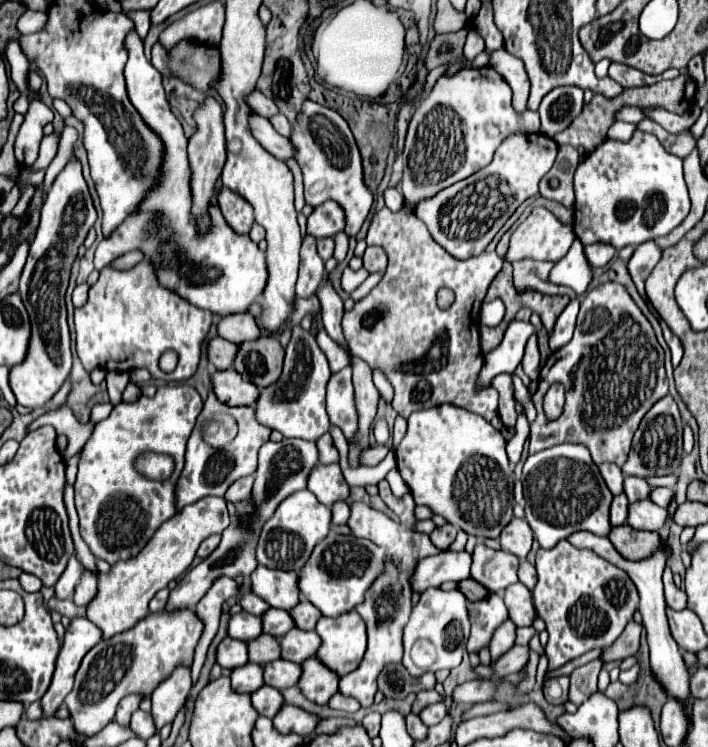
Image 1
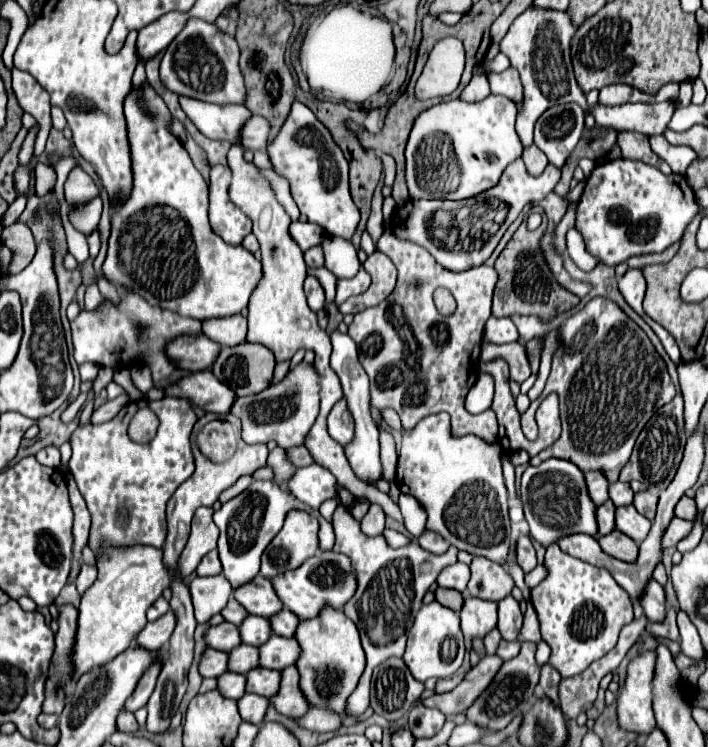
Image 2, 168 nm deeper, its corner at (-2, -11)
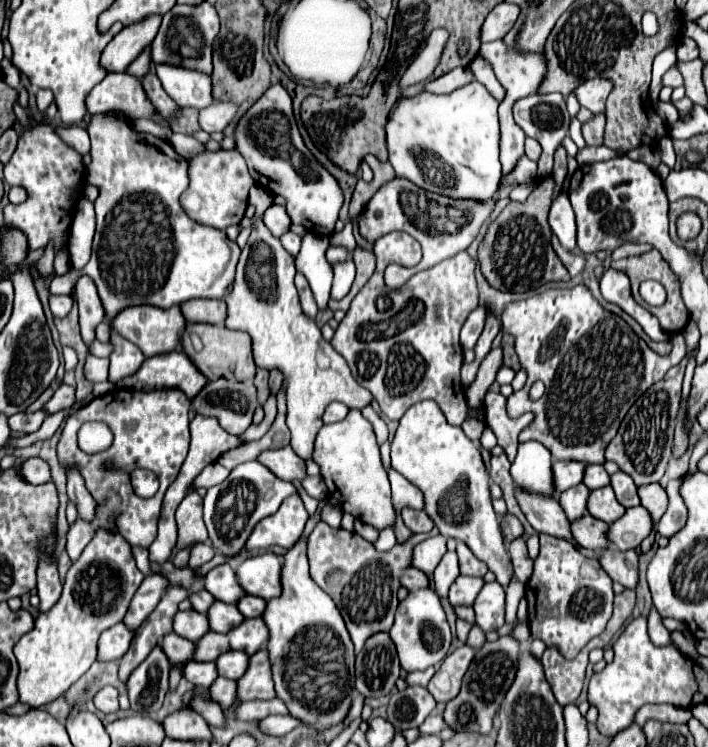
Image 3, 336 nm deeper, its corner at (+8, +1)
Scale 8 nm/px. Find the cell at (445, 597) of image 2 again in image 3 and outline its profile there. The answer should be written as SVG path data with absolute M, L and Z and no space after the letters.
M409 566L409 568L405 568L405 570L401 572L399 582L401 582L401 586L403 586L403 588L407 588L407 590L419 590L419 588L429 586L427 576L425 576L421 570L413 568L413 566Z

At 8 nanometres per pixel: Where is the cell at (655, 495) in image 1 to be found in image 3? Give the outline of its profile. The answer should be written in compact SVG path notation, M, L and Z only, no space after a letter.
M615 472L611 474L611 488L619 500L619 504L623 504L625 508L637 506L637 486L633 484L633 478L625 476L625 472Z

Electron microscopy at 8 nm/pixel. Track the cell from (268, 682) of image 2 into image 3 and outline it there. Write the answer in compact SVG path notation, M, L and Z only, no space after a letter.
M227 650L215 660L215 664L217 664L217 674L219 676L231 678L231 680L239 680L241 672L245 672L247 654L245 652L237 652L237 650Z

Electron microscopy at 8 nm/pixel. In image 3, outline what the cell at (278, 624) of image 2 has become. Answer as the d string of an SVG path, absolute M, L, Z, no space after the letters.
M245 594L239 598L239 602L235 606L245 618L257 618L257 616L261 616L261 608L265 608L265 600Z

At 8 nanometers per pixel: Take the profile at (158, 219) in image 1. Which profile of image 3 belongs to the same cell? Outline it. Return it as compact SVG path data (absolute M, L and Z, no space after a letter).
M113 112L93 116L87 132L91 138L87 182L99 188L93 252L83 270L69 268L65 276L55 276L49 292L69 294L81 274L91 276L105 308L105 322L111 328L109 342L113 344L113 352L109 356L109 382L117 384L121 378L131 376L145 356L135 344L129 344L129 340L123 340L115 332L113 318L121 310L137 304L169 308L193 298L223 298L233 282L241 250L225 232L201 226L185 216L179 196L189 186L189 162L169 142L149 134L135 134L129 122L115 118Z

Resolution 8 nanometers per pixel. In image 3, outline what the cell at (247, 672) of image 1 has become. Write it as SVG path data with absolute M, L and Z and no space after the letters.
M187 662L183 668L183 678L193 686L209 688L209 684L213 684L213 680L217 678L217 668L213 662Z

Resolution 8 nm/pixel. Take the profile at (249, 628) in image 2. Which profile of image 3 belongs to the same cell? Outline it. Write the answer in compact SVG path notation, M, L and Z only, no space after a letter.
M221 602L211 604L211 608L207 610L207 618L209 618L209 630L221 634L229 632L229 628L235 628L243 620L243 616L237 614L237 606Z

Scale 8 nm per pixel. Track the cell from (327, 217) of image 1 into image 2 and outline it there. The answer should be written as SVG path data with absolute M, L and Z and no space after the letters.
M291 222L291 236L295 238L295 242L301 246L301 250L309 250L313 246L319 246L325 238L325 232L319 224L311 224L311 222Z

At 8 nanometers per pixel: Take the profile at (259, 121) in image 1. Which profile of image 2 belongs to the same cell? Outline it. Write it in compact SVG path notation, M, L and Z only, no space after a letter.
M179 98L179 102L185 114L205 136L213 140L227 140L229 144L239 144L239 132L253 116L245 106L217 108L215 104L203 104L191 98Z

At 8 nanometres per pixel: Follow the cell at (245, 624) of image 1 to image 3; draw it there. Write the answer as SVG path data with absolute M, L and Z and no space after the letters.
M185 610L185 612L177 612L173 616L173 632L179 634L181 638L187 638L187 640L195 642L205 632L209 632L209 624L205 620L205 614L199 614L199 612L193 612L193 610Z

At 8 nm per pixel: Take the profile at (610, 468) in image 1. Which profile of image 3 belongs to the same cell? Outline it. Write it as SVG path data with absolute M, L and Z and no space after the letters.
M553 462L553 490L559 494L565 488L573 488L573 484L581 484L581 472L585 464L581 462Z

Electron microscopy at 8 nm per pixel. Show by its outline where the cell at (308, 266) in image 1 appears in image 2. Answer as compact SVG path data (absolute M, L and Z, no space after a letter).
M307 276L305 278L305 296L307 296L307 304L313 312L321 310L325 306L325 292L323 286L319 284L319 280L315 276Z

